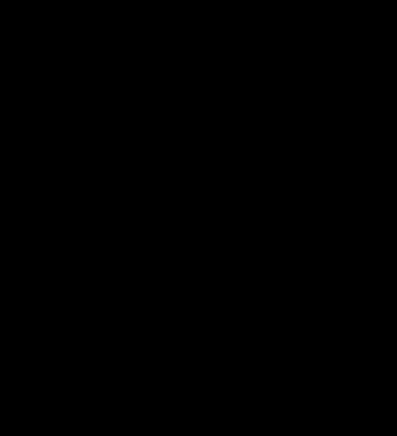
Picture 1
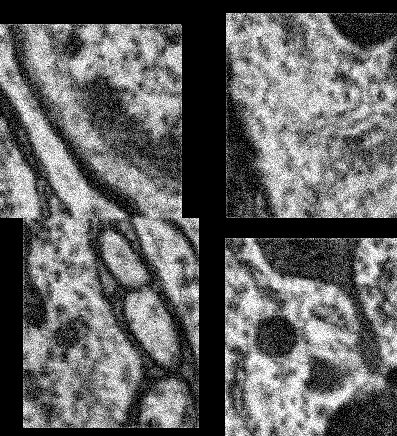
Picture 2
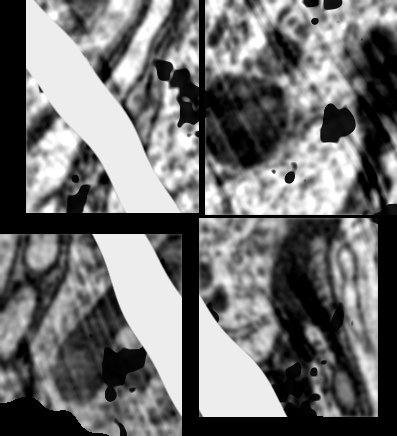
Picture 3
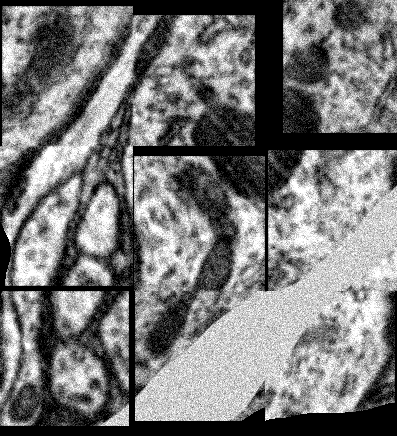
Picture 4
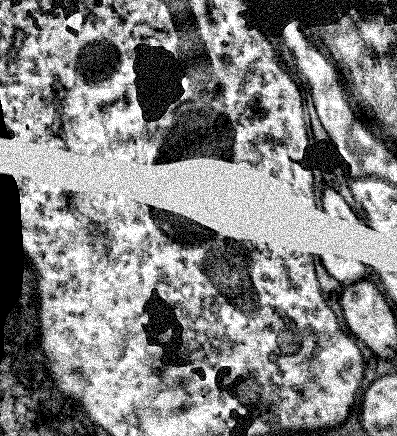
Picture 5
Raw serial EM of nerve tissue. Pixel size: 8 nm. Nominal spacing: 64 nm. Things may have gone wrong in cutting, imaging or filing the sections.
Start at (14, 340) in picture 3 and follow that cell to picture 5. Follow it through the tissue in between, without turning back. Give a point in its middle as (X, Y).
(368, 317)

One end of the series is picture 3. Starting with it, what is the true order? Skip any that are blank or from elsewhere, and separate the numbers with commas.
3, 4, 2, 5

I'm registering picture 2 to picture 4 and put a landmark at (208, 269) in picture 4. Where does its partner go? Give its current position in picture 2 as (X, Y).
(32, 300)

